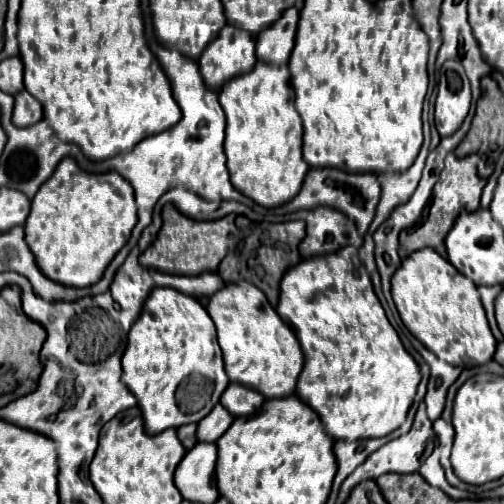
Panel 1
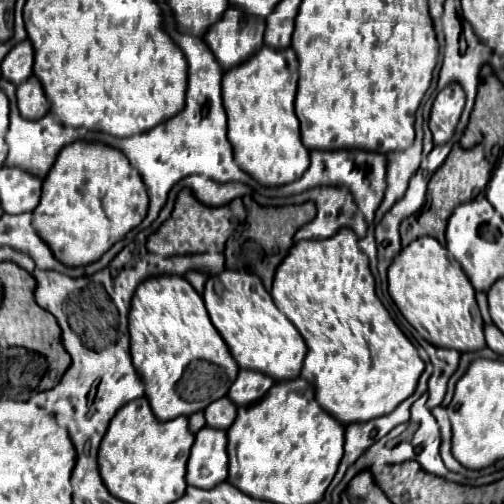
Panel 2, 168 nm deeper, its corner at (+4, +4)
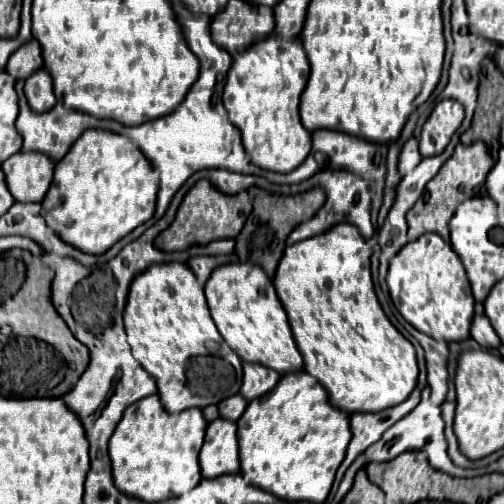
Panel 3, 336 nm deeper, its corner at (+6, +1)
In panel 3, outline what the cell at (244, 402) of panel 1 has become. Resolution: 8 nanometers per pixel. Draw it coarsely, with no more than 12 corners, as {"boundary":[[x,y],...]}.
{"boundary":[[243,364],[239,394],[247,402],[275,388],[279,374]]}

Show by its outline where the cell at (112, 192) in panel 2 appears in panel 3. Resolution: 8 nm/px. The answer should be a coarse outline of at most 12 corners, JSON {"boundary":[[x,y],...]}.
{"boundary":[[87,130],[55,164],[41,216],[103,254],[155,212],[135,144]]}

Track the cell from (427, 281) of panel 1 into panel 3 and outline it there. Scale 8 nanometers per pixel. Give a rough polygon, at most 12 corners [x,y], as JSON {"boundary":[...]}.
{"boundary":[[423,234],[391,260],[399,314],[445,342],[471,338],[459,256]]}

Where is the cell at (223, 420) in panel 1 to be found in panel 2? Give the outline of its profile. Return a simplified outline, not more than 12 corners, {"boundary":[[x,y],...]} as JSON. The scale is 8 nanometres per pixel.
{"boundary":[[229,397],[205,409],[207,425],[229,429],[237,405]]}

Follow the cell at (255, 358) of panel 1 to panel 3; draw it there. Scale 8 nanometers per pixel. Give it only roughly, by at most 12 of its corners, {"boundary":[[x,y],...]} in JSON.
{"boundary":[[259,266],[215,268],[205,296],[243,362],[303,368]]}

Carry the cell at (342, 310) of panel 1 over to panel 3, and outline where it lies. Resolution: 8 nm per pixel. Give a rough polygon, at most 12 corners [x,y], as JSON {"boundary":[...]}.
{"boundary":[[351,224],[285,248],[275,290],[335,408],[417,386]]}

